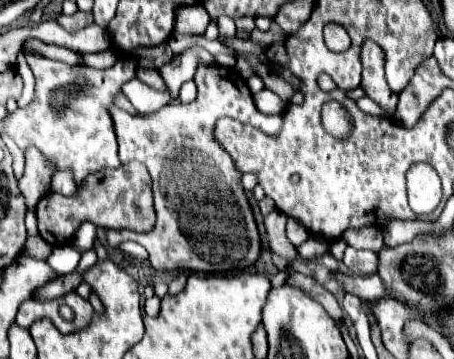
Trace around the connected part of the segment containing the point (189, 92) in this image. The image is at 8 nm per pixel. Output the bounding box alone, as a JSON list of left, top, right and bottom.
[179,81,197,103]

